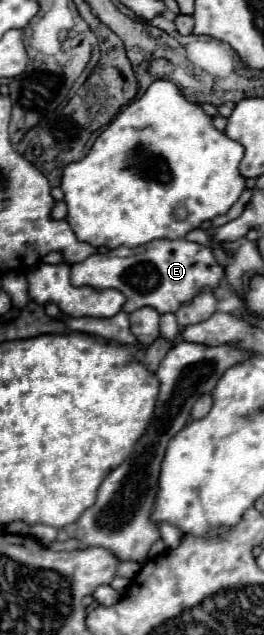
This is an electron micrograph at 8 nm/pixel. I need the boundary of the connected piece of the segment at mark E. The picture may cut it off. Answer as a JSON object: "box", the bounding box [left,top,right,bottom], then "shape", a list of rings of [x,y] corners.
{"box":[71,240,223,314],"shape":[[[153,240],[137,248],[115,248],[105,254],[93,254],[87,260],[71,266],[71,284],[73,286],[91,286],[97,290],[115,288],[127,302],[123,312],[131,314],[143,306],[157,310],[159,314],[177,312],[181,304],[189,304],[201,288],[217,288],[223,278],[223,266],[215,260],[211,248],[181,240]]]}

